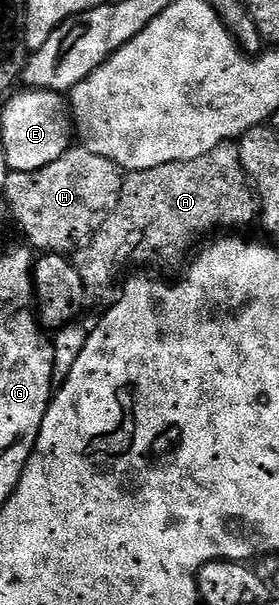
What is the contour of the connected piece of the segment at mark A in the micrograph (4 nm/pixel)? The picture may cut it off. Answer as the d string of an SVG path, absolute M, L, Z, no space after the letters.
M237 145L217 146L204 156L196 156L196 160L129 171L123 177L116 208L73 251L72 261L86 285L87 299L109 303L115 297L114 285L122 269L133 260L134 254L141 252L154 226L162 226L162 258L170 262L213 226L233 231L230 230L233 226L246 226L253 218L255 221L259 210L256 191L240 164Z

